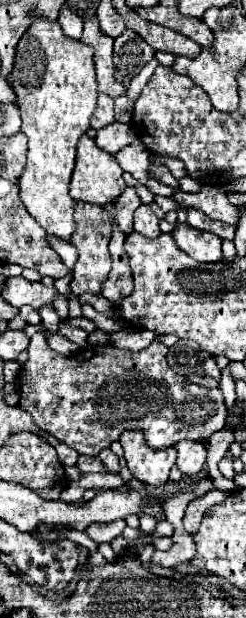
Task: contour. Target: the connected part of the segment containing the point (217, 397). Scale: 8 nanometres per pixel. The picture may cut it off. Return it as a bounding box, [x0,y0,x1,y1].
[20,333,226,455]

